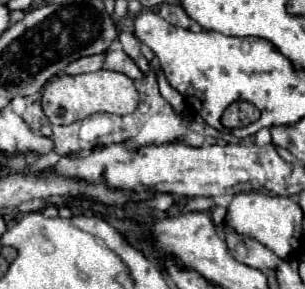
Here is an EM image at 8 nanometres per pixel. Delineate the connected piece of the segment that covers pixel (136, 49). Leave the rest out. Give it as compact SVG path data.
M121 33L119 35L119 41L123 43L123 51L135 61L135 65L147 75L149 71L151 71L151 67L149 67L149 63L147 63L147 59L141 55L141 41L133 35L133 33Z

